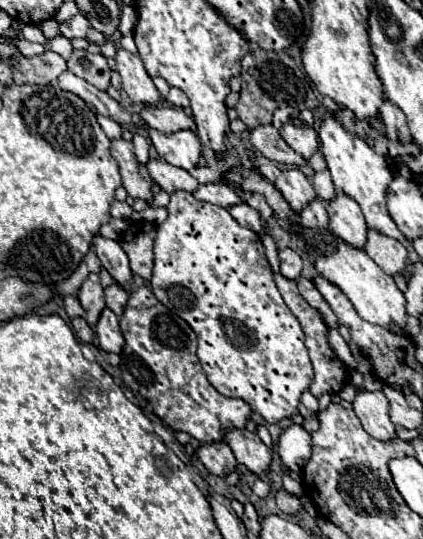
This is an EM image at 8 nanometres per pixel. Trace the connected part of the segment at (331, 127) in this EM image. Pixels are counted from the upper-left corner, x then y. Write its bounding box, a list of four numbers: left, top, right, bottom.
[320,112,406,242]

